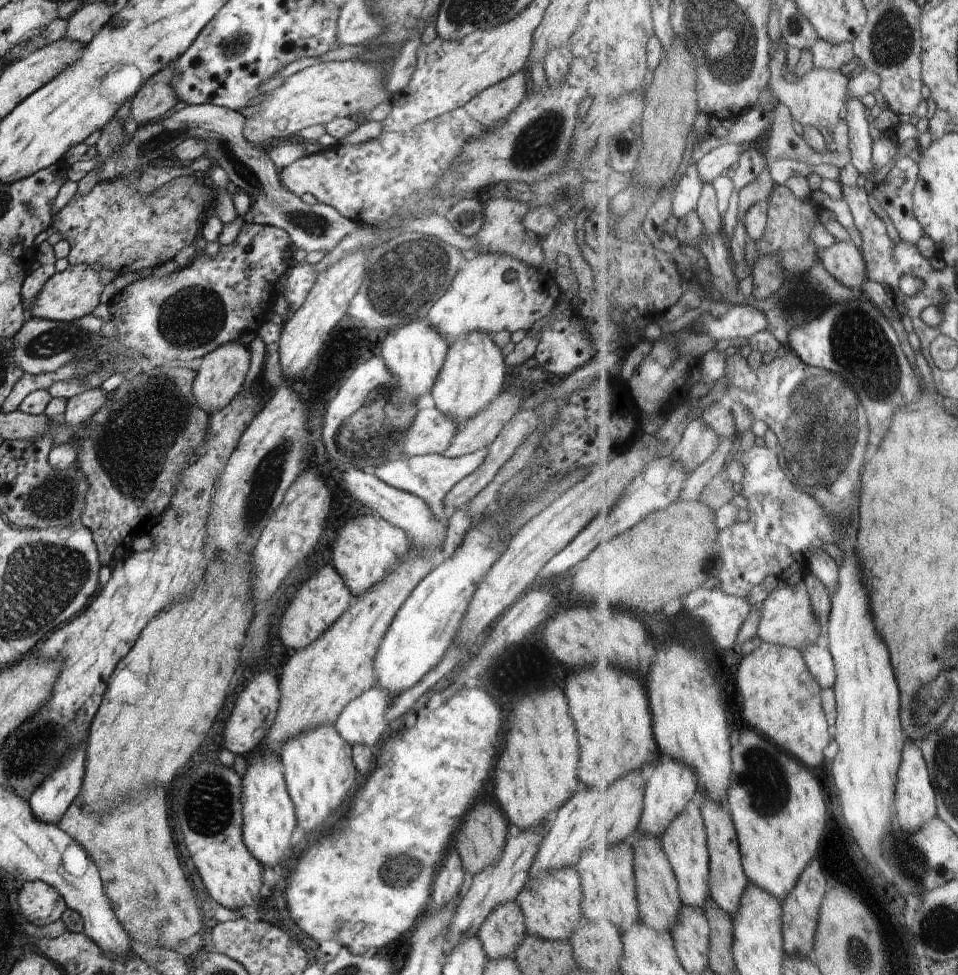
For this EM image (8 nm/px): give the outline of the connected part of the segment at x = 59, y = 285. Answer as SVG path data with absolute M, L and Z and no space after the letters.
M70 264L66 270L52 275L40 291L27 317L42 317L53 321L68 322L89 315L100 304L100 294L105 283L100 278L99 268L89 264Z

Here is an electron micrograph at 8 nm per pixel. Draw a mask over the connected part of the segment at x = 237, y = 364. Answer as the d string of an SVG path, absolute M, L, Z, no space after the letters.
M232 341L202 357L202 364L193 380L195 405L204 409L207 414L224 408L238 393L242 392L246 372L250 366L250 352L242 342Z

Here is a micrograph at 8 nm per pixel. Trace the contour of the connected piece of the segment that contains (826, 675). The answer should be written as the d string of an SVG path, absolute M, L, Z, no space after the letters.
M812 645L805 652L814 676L825 689L834 689L839 681L837 662L829 647Z

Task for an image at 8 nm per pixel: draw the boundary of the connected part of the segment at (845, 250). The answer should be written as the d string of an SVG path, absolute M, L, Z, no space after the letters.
M840 239L838 244L826 248L823 263L836 280L852 290L862 289L871 278L865 252L849 239Z

